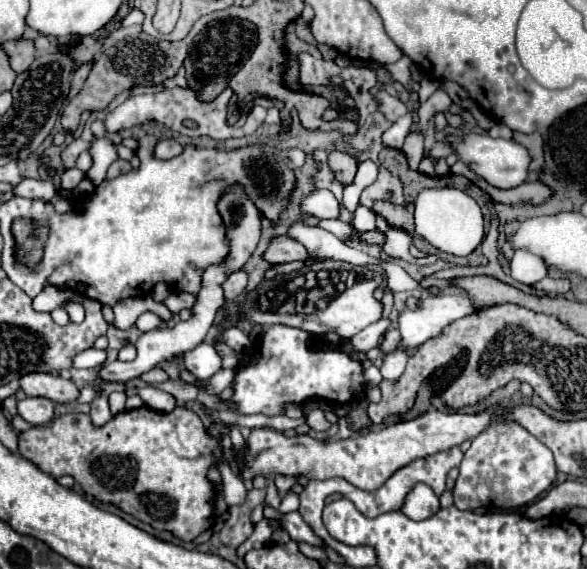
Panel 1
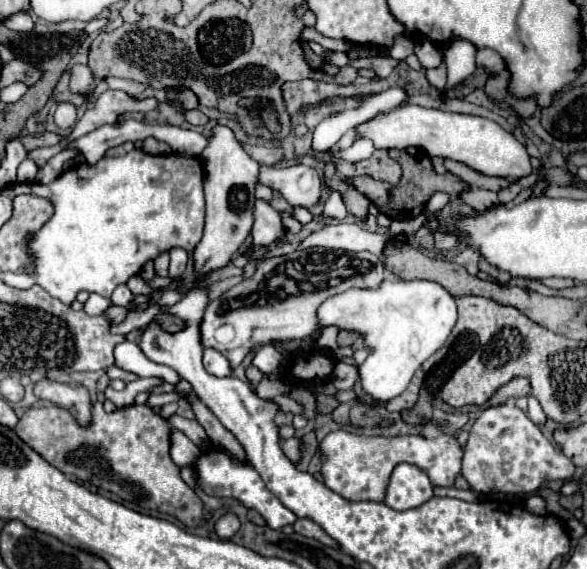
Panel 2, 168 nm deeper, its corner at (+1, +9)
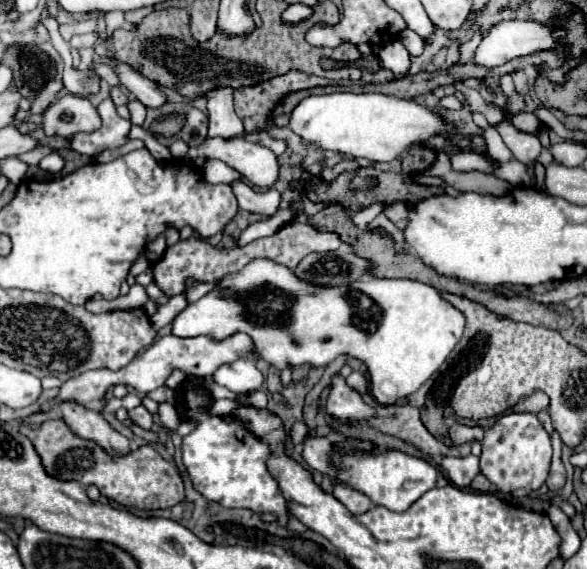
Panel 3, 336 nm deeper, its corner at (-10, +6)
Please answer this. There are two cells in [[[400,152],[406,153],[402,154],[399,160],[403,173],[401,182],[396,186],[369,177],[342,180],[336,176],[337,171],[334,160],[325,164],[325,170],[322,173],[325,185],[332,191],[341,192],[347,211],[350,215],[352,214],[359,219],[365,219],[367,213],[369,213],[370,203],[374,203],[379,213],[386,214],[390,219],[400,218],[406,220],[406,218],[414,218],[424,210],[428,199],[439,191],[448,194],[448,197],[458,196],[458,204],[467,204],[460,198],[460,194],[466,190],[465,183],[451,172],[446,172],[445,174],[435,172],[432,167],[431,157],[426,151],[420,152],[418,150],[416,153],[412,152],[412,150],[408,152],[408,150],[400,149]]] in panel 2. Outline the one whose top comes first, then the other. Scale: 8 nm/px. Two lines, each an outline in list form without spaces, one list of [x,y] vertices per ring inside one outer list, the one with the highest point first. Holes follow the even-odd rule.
[[[400,149],[400,152],[406,152],[401,155],[399,163],[401,168],[403,168],[401,182],[392,186],[386,182],[379,180],[374,180],[369,177],[359,177],[351,179],[353,186],[370,199],[371,203],[378,208],[379,213],[386,214],[390,219],[400,218],[406,220],[406,218],[414,218],[421,214],[424,210],[426,202],[432,197],[436,192],[444,192],[450,196],[458,196],[458,204],[467,204],[460,194],[466,190],[465,183],[457,178],[451,172],[446,172],[445,174],[438,174],[432,167],[431,157],[426,151],[420,152],[408,152],[408,150]]]
[[[334,160],[325,164],[325,170],[322,173],[323,179],[325,179],[325,185],[332,191],[342,193],[346,209],[350,215],[352,214],[359,219],[365,219],[367,213],[369,213],[370,199],[364,196],[364,194],[361,194],[352,185],[350,180],[338,178],[336,172]]]

